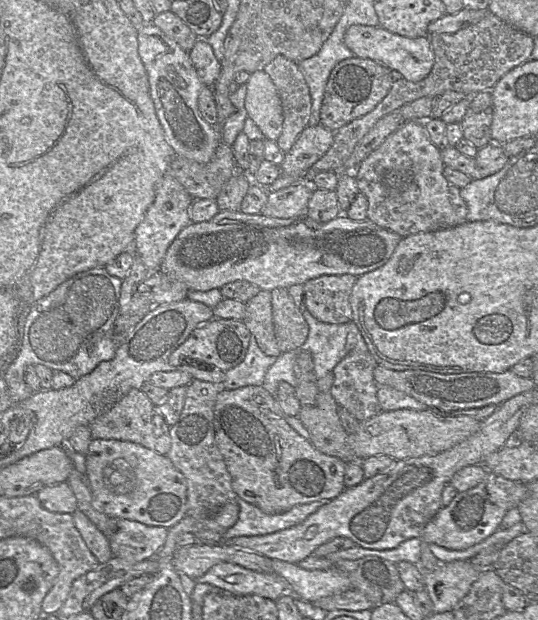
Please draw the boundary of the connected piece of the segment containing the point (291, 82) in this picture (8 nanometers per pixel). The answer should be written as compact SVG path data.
M278 55L264 68L274 82L283 107L283 129L277 139L282 152L288 152L302 131L308 126L312 99L298 63Z

